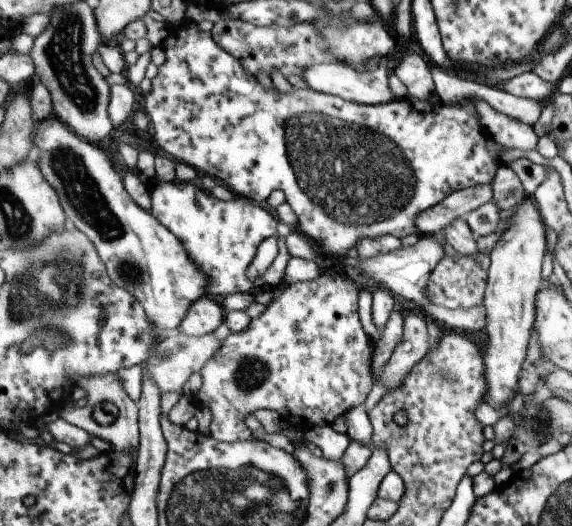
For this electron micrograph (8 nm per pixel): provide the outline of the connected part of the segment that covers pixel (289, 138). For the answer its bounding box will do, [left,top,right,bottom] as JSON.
[144,21,506,266]

